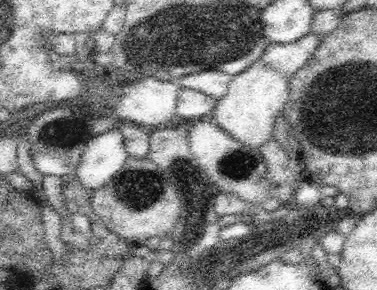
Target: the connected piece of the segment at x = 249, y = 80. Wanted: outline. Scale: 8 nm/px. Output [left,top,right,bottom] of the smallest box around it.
[213,60,289,148]

